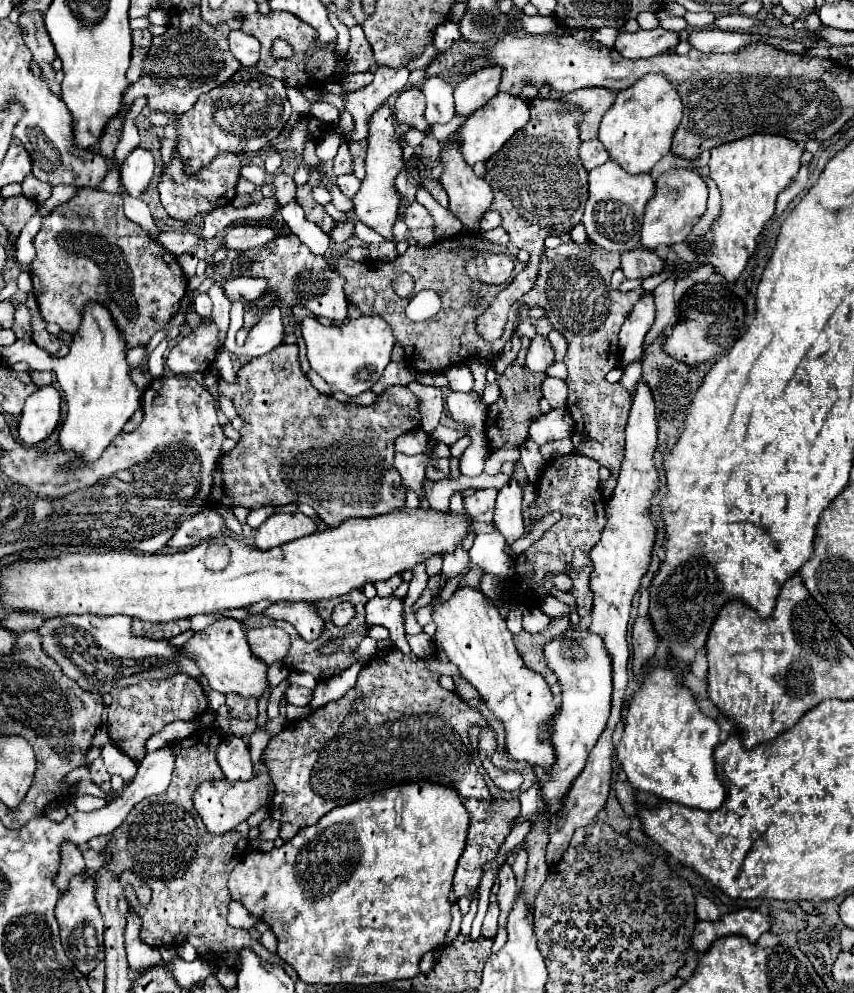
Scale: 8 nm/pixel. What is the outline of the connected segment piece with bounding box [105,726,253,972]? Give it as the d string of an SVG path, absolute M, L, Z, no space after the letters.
M209 726L199 728L171 746L175 754L175 770L167 792L139 802L135 806L135 822L123 822L123 826L109 836L105 846L105 866L113 874L131 870L149 884L153 892L151 902L139 910L143 918L141 940L145 944L177 946L189 942L195 946L201 960L237 972L237 968L241 968L239 952L253 948L253 940L247 930L237 930L227 924L231 902L227 880L249 848L249 824L241 822L225 836L211 836L193 808L193 792L201 782L225 778L215 758L219 742L219 732L215 726Z

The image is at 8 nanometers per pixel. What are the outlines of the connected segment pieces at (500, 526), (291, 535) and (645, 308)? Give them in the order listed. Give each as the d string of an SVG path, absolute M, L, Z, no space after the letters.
M511 480L507 486L499 490L495 502L495 518L493 526L505 538L507 546L519 539L523 534L523 514L521 514L521 486Z
M301 512L273 514L259 526L259 530L255 530L255 546L259 550L271 550L275 546L309 536L313 532L317 532L315 520Z
M645 294L637 302L629 318L625 320L621 334L619 334L619 344L621 344L621 366L619 368L621 370L625 370L629 364L639 362L643 358L643 340L649 328L653 326L653 318L655 318L653 296Z

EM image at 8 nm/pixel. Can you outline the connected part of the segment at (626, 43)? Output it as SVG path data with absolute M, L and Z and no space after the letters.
M655 28L655 30L637 30L633 34L623 32L617 42L615 50L625 56L625 58L651 58L663 52L669 52L681 42L679 32L665 30L665 28Z

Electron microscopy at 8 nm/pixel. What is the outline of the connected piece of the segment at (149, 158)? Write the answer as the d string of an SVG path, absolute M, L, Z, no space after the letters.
M137 146L121 164L121 182L131 196L139 196L141 192L145 192L149 180L153 178L153 170L155 170L153 154L147 148Z

